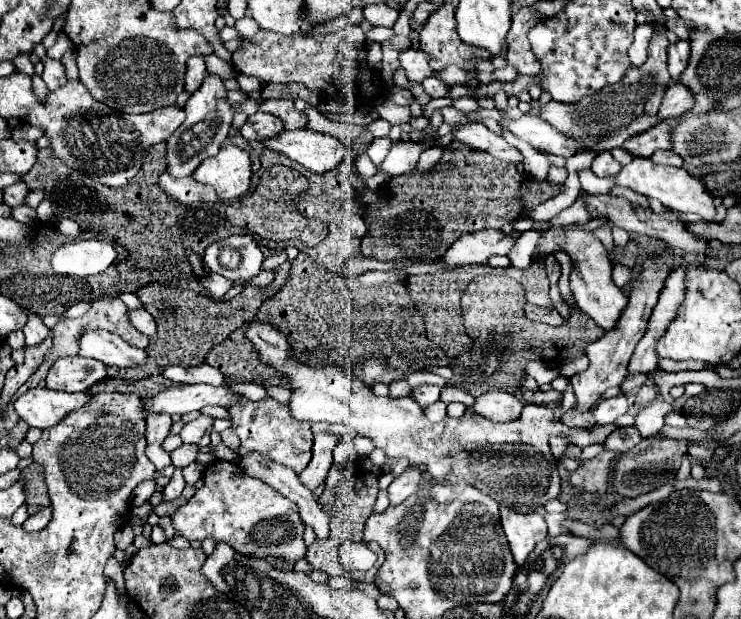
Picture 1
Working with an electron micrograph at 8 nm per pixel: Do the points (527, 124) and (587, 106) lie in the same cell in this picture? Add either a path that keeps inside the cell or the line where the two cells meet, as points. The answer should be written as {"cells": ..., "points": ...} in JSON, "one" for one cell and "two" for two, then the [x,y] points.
{"cells":"two","points":[[532,112],[536,112],[544,121],[550,123],[554,129],[560,130],[566,137],[579,142],[581,150]]}

